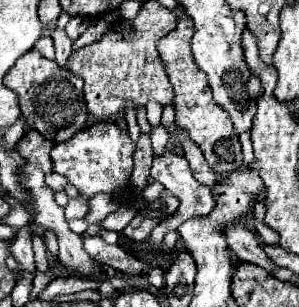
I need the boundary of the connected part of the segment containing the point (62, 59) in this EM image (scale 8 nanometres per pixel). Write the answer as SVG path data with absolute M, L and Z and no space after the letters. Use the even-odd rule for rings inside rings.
M53 29L51 37L53 37L53 43L55 43L55 61L63 69L67 69L67 59L69 59L69 55L73 51L73 41L65 35L63 29Z

